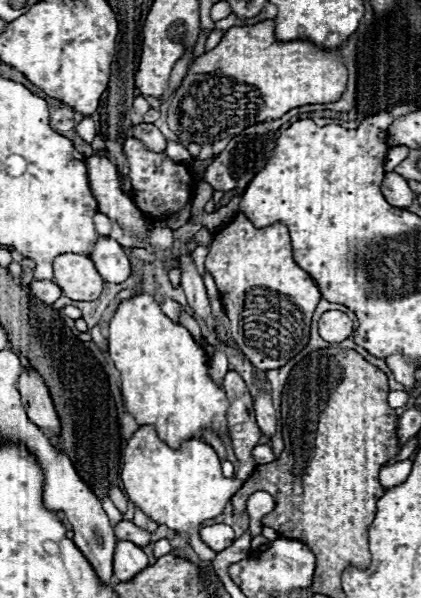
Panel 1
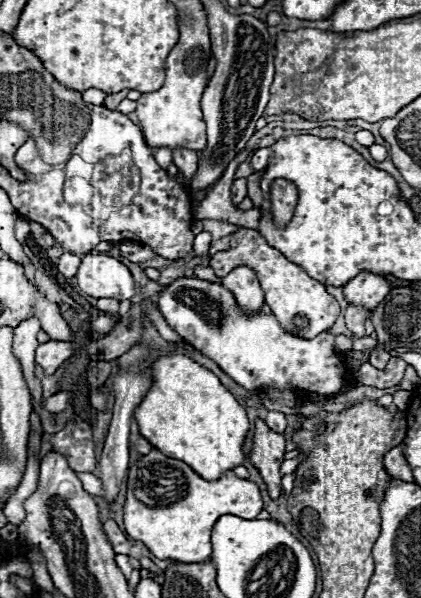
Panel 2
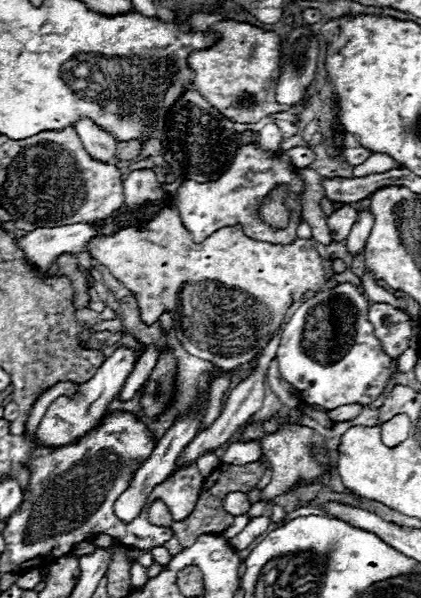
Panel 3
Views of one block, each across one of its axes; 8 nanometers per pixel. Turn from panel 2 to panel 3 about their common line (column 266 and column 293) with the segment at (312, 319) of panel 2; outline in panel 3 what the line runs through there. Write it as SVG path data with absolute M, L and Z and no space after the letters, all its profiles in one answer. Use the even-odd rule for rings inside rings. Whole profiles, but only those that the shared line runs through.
M162 208L150 222L144 222L138 228L122 228L108 236L98 234L86 244L86 252L90 252L116 280L136 294L144 324L154 324L164 310L170 310L176 314L172 318L182 322L188 330L188 352L212 362L222 372L236 370L252 358L258 358L272 334L282 326L288 308L302 300L306 292L318 292L330 284L328 270L324 268L320 254L312 248L312 240L298 238L288 246L268 244L248 238L242 232L242 226L236 224L216 230L202 244L194 244L190 232L180 222L176 208Z

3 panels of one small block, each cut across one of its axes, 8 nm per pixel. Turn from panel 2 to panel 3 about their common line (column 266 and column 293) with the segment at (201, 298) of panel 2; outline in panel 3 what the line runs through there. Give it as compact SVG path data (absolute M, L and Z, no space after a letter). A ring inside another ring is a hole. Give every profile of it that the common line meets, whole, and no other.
M338 284L304 300L282 330L276 360L282 378L300 392L302 400L324 410L344 404L372 404L384 394L394 374L392 358L388 358L368 322L368 300L352 284Z

